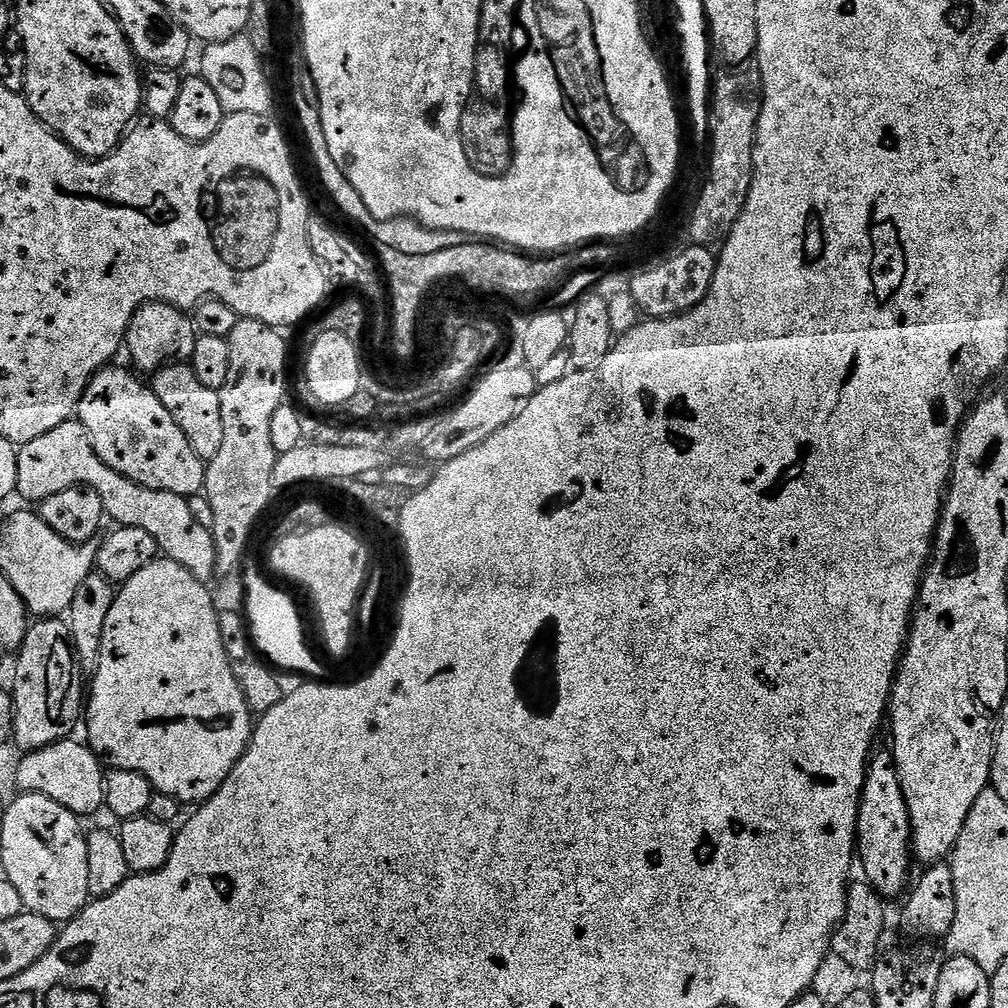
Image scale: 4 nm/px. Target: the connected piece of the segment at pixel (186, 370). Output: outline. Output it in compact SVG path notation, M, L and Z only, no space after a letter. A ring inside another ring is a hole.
M184 362L161 368L151 377L150 387L158 402L162 402L166 410L170 410L170 418L174 418L174 422L182 426L182 434L186 434L194 454L198 454L198 458L205 462L212 460L224 441L220 393L210 390L210 386L202 386L202 382L198 382L198 374L194 374L192 367Z

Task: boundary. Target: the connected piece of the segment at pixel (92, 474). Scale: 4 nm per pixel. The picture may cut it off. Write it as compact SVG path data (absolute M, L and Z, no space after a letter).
M73 418L62 426L52 428L50 434L36 436L34 442L23 445L17 451L18 482L16 492L24 500L39 502L50 498L50 494L62 494L62 490L74 487L92 488L102 498L104 515L113 525L122 528L146 530L158 542L160 552L178 566L190 570L194 578L208 582L216 570L216 539L211 528L200 525L190 514L190 506L185 497L170 494L166 490L150 490L130 482L118 470L110 470L92 445L88 431L79 419Z

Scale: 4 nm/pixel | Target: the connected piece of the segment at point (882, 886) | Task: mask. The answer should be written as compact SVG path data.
M877 751L868 761L868 773L862 786L862 798L856 823L856 852L858 864L864 867L863 879L879 892L881 897L896 896L907 889L908 867L914 864L910 847L912 827L904 801L904 791L898 782L896 763L891 751Z

